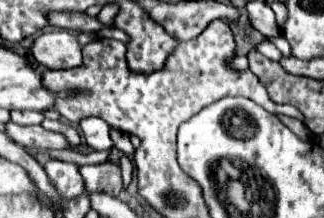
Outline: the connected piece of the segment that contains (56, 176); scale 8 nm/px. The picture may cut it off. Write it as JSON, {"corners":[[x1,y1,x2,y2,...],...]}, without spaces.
{"corners":[[50,160,44,164,44,168,46,168,48,178,66,198,74,198,82,194,82,174,78,172,80,166,76,166,74,162]]}

